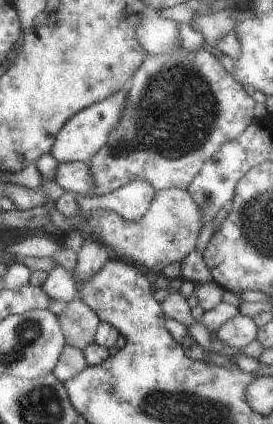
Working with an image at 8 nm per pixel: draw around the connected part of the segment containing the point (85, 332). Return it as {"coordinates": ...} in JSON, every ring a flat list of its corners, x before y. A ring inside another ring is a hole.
{"coordinates":[[79,299,67,302,56,318,66,345,80,350,92,342,101,322,95,312]]}

